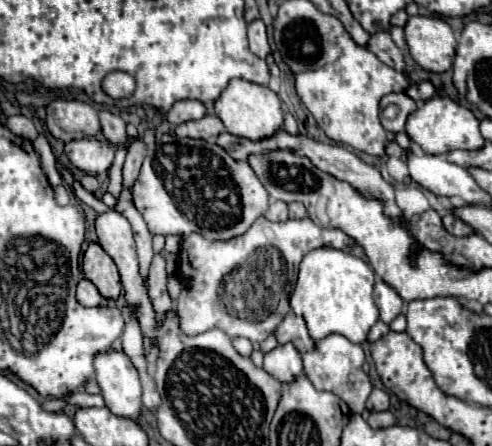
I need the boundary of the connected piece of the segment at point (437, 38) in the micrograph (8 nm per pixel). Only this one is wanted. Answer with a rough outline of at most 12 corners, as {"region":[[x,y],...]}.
{"region":[[411,16],[405,42],[417,66],[445,72],[455,36],[439,16]]}

